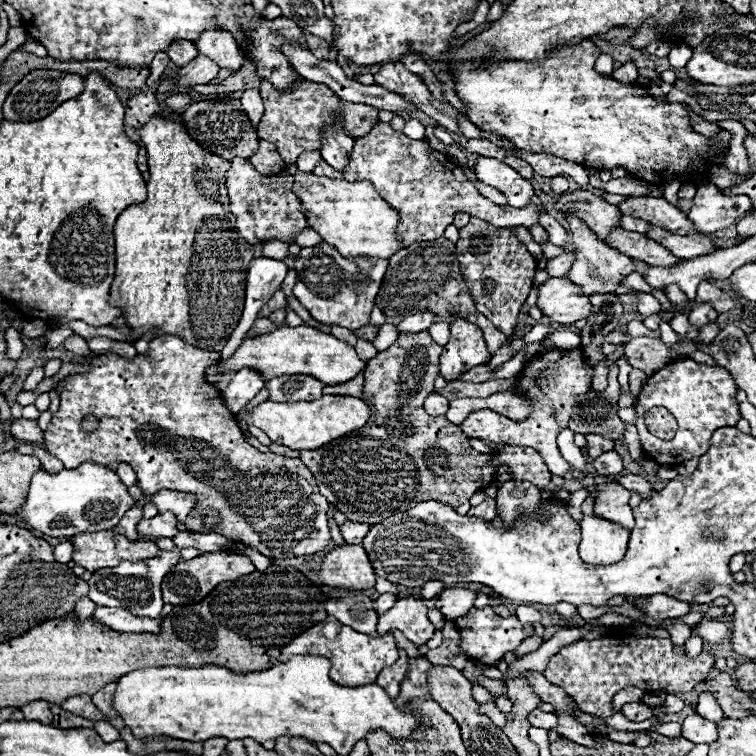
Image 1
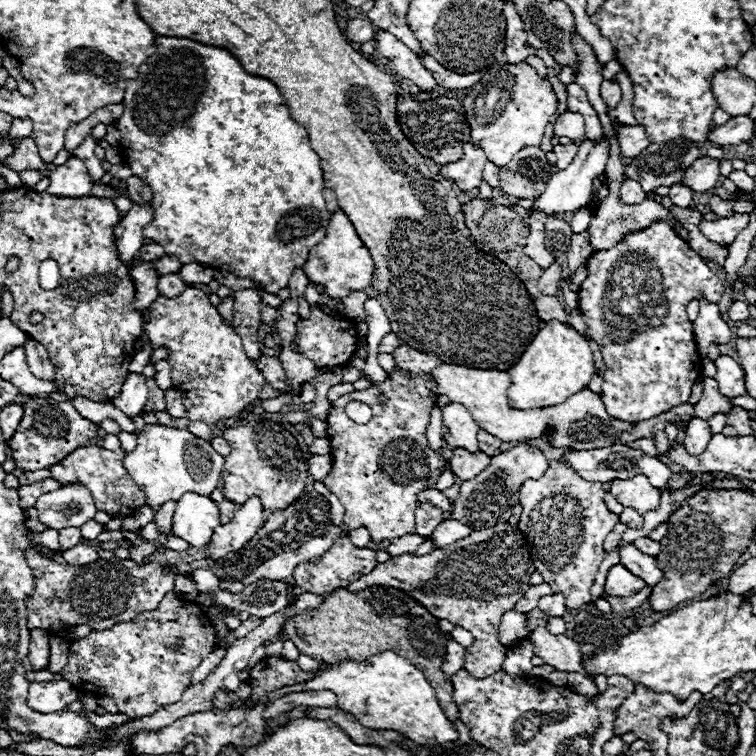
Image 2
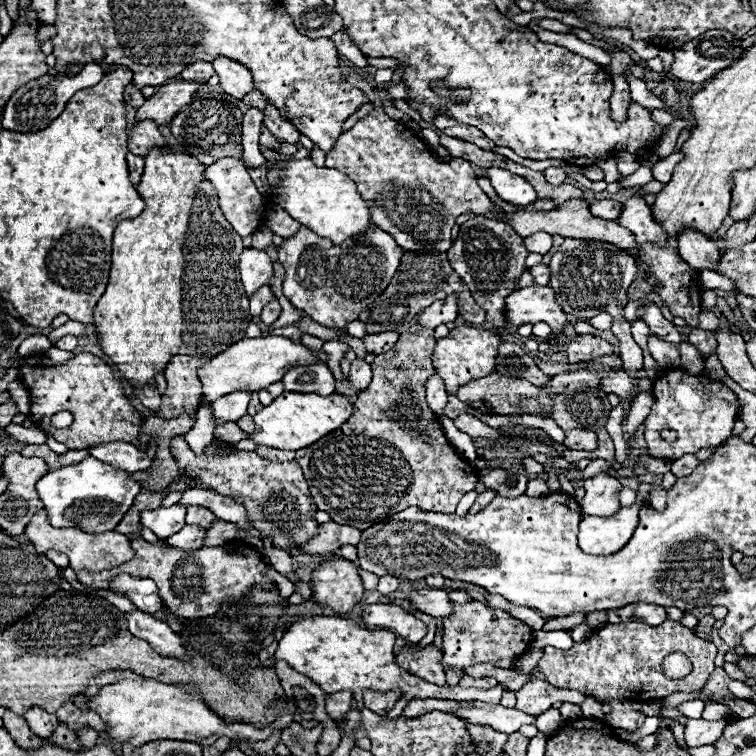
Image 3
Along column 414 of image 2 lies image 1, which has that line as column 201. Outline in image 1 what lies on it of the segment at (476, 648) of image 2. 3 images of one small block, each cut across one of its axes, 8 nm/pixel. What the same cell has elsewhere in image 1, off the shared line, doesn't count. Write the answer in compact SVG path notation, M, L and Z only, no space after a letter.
M220 550L220 552L206 552L202 556L196 556L192 560L178 562L162 580L162 596L166 604L182 606L182 604L196 604L202 598L206 598L220 582L236 580L242 576L252 574L256 568L250 562L248 556L240 556L236 550Z

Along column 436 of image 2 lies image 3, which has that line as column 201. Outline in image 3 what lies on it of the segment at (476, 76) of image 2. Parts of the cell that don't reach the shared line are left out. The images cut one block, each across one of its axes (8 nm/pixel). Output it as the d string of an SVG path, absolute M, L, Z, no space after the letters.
M196 62L196 64L190 64L184 68L184 72L180 74L180 80L206 84L212 76L214 76L214 68L210 62Z

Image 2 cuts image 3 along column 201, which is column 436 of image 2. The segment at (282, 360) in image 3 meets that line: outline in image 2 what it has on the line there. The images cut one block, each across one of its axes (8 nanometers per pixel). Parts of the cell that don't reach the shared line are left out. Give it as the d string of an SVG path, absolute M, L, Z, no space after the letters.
M442 364L432 372L432 376L438 382L440 396L446 394L446 396L450 396L452 402L466 406L482 430L486 430L488 434L492 434L504 442L524 442L524 440L544 438L554 448L594 450L600 446L616 444L620 432L634 428L634 424L630 424L630 422L620 422L620 420L612 418L606 412L600 396L592 394L588 388L580 390L580 394L574 394L560 406L516 410L516 408L508 406L508 398L506 398L506 390L512 384L508 372L466 368L466 366L458 366L458 364Z

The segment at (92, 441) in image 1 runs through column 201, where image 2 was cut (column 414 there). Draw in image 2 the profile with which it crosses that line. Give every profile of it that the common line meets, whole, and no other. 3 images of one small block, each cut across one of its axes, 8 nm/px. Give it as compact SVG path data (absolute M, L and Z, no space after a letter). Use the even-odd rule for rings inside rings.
M398 346L392 356L396 362L396 370L390 372L384 382L374 382L368 390L350 392L334 400L326 418L328 440L332 446L332 470L324 478L324 482L326 488L336 494L346 508L344 524L328 526L328 532L324 536L304 542L298 550L292 550L288 554L276 554L276 558L262 562L252 574L248 574L248 578L242 580L244 586L256 582L258 578L290 578L296 564L324 554L340 536L340 532L350 532L364 526L368 528L374 542L382 542L384 538L392 540L404 534L412 534L416 530L416 496L426 488L434 488L438 476L446 466L446 462L434 454L426 440L426 426L438 398L434 394L436 382L428 376L436 366L442 364L442 360L418 352L412 346ZM378 394L388 396L388 404L378 404ZM352 400L360 400L372 408L374 416L368 424L356 424L346 416L344 408Z

